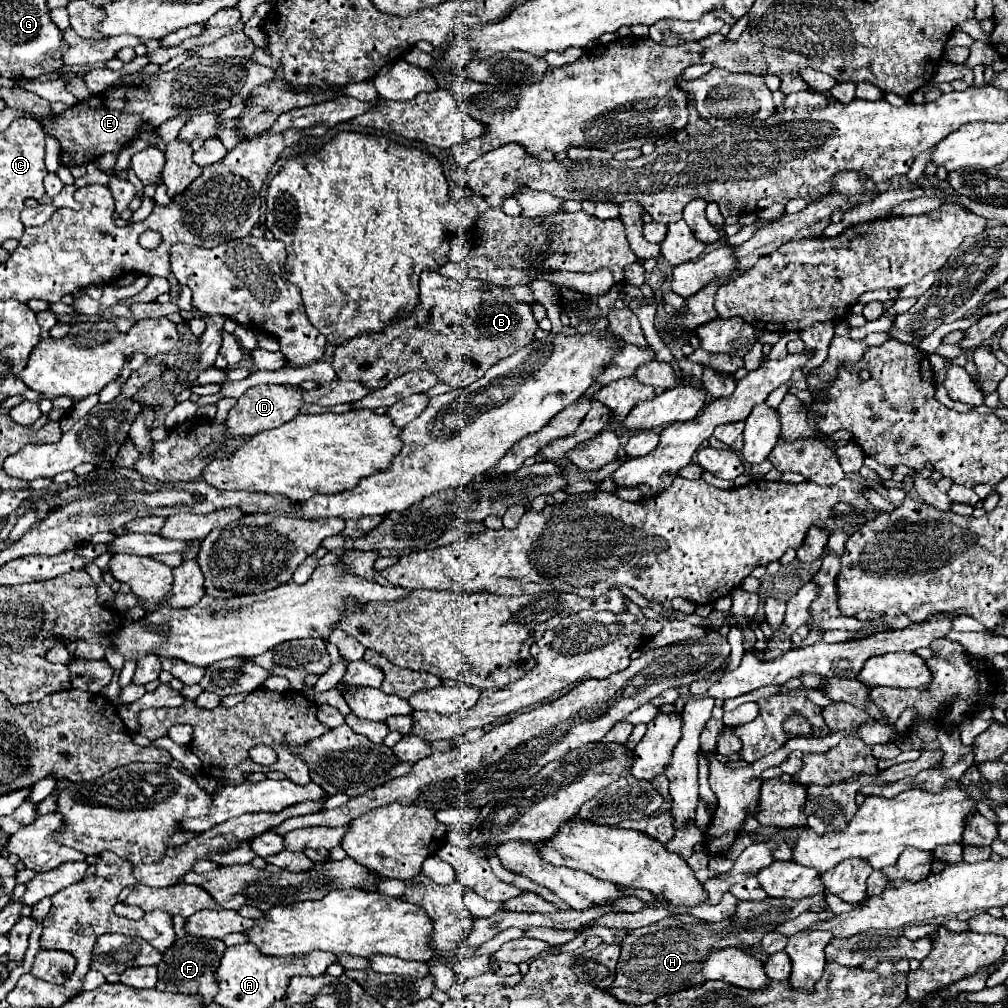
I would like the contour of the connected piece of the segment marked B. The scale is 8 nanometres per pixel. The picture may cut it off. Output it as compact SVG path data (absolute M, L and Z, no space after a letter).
M428 270L420 274L420 298L416 308L390 320L390 324L380 332L360 334L352 340L346 340L344 344L338 344L334 348L332 366L340 380L360 380L370 388L384 388L392 378L402 376L410 370L430 370L438 374L444 384L466 388L474 380L482 378L486 370L498 360L514 354L526 344L532 344L532 334L536 328L538 324L532 316L530 304L518 302L512 294L506 294L500 288L494 288L478 278L468 278L466 286L462 286L436 270Z

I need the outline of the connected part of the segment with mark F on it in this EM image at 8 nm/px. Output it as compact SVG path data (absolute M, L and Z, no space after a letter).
M186 936L178 940L172 950L164 952L164 960L158 966L158 984L156 988L168 992L184 994L202 994L204 1002L212 1002L216 996L216 968L226 952L224 940L200 940L198 936Z

